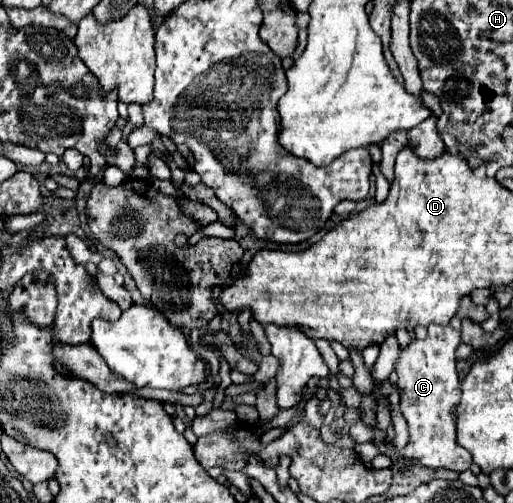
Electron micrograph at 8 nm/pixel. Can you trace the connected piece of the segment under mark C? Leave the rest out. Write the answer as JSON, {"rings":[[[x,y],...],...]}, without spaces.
{"rings":[[[430,325],[428,337],[424,341],[414,339],[398,357],[396,361],[396,373],[398,373],[398,385],[400,385],[400,409],[408,421],[410,429],[410,441],[402,451],[402,457],[418,461],[420,465],[432,467],[432,469],[452,469],[452,471],[466,471],[472,465],[472,455],[466,449],[460,449],[456,445],[456,417],[454,417],[454,405],[460,401],[460,379],[456,371],[456,347],[460,345],[460,333],[454,331],[450,325]]]}

